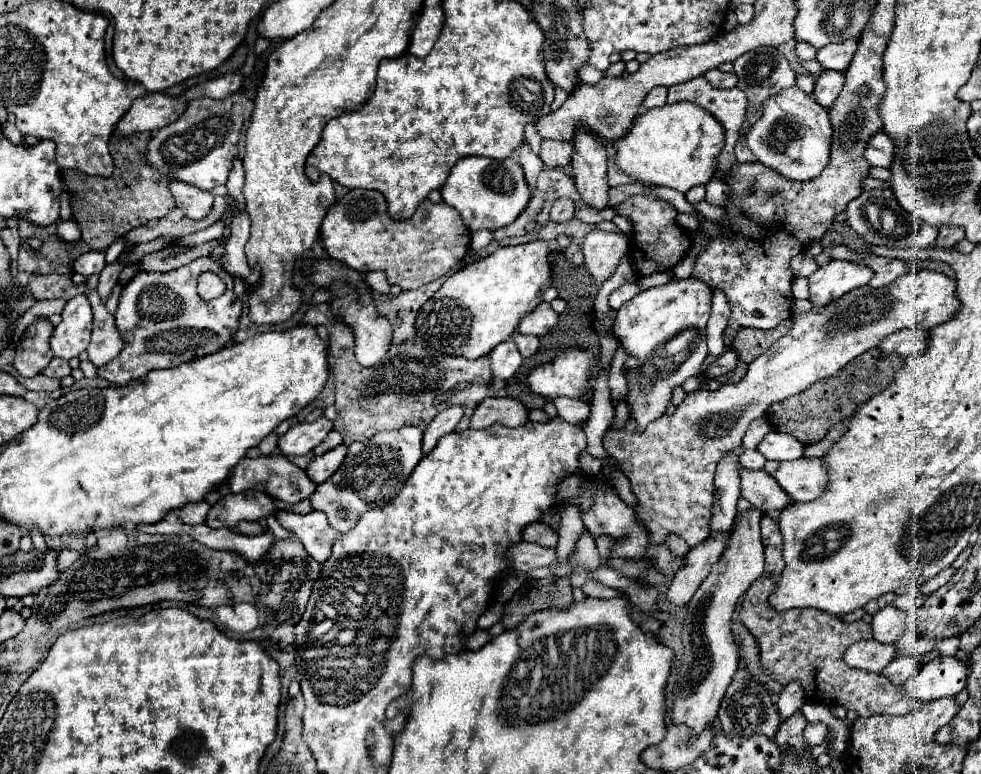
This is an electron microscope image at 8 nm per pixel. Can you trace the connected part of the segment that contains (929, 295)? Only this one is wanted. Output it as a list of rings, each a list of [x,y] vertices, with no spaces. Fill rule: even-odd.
[[[910,270],[886,288],[856,288],[850,294],[844,294],[840,300],[832,302],[830,306],[822,308],[820,312],[810,310],[808,314],[794,316],[794,328],[784,338],[774,342],[758,360],[754,360],[750,364],[750,370],[738,384],[726,384],[718,390],[696,390],[688,394],[674,414],[658,416],[658,420],[650,422],[644,432],[638,432],[632,418],[622,428],[608,428],[602,440],[604,450],[630,480],[632,494],[638,500],[638,504],[634,506],[636,520],[646,528],[648,542],[652,546],[658,546],[670,534],[684,538],[688,546],[696,546],[698,542],[702,542],[710,532],[716,464],[726,452],[736,450],[742,444],[742,436],[748,424],[756,418],[762,418],[770,404],[800,394],[822,378],[834,376],[852,358],[868,352],[870,348],[876,348],[884,336],[902,328],[928,332],[930,328],[948,322],[954,316],[954,310],[958,310],[954,290],[956,280],[932,270]]]

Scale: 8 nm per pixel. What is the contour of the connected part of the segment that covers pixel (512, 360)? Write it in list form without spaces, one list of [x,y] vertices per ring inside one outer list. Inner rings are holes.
[[[512,340],[498,344],[494,350],[490,350],[488,358],[490,358],[492,378],[500,378],[504,382],[510,380],[522,364],[522,356],[520,356],[520,352]]]

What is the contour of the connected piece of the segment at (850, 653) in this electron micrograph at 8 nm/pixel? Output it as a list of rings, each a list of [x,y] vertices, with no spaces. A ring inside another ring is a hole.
[[[862,640],[862,642],[852,644],[846,650],[844,660],[852,668],[858,668],[858,670],[864,670],[864,672],[876,672],[878,674],[896,656],[898,656],[898,652],[896,652],[894,644],[880,644],[876,640]]]

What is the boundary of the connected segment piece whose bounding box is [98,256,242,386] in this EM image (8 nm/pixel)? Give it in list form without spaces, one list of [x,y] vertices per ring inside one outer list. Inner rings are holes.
[[[208,256],[196,258],[190,264],[170,272],[138,272],[128,286],[122,288],[114,316],[124,340],[124,348],[114,362],[98,370],[98,376],[116,386],[124,386],[132,380],[144,378],[150,370],[174,368],[178,364],[218,352],[230,344],[238,328],[242,302],[234,294],[232,282],[226,282],[226,292],[220,298],[204,302],[196,292],[196,280],[206,270],[218,270]]]

